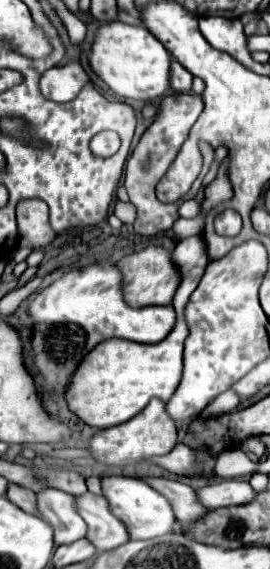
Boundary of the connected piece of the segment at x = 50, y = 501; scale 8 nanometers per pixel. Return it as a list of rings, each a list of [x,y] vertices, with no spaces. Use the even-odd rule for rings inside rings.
[[[46,488],[36,494],[36,508],[38,516],[54,528],[56,546],[72,544],[86,536],[88,526],[74,508],[74,496],[56,488]]]

